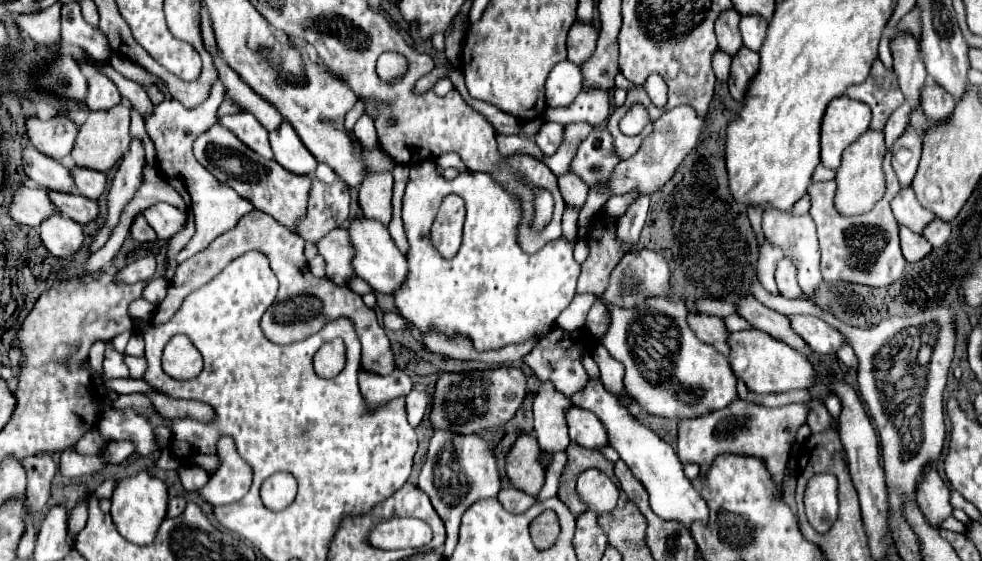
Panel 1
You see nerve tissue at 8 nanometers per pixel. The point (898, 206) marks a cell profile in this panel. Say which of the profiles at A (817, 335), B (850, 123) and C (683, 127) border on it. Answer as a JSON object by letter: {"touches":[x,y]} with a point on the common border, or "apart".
{"A":"apart","B":"apart","C":"apart"}

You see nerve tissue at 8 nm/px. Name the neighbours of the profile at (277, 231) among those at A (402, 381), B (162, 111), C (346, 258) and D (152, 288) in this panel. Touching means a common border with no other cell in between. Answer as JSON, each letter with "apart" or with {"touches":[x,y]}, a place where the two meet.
{"A":{"touches":[376,373]},"B":{"touches":[215,239]},"C":{"touches":[334,282]},"D":{"touches":[165,295]}}

